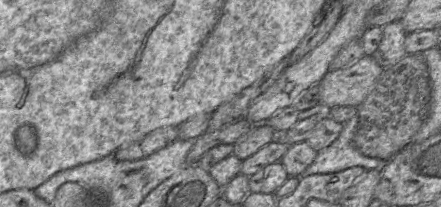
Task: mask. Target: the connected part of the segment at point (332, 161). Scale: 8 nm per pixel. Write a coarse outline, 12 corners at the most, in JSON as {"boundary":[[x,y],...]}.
{"boundary":[[355,115],[331,145],[317,152],[300,178],[356,166],[380,170],[385,162],[352,147]]}

